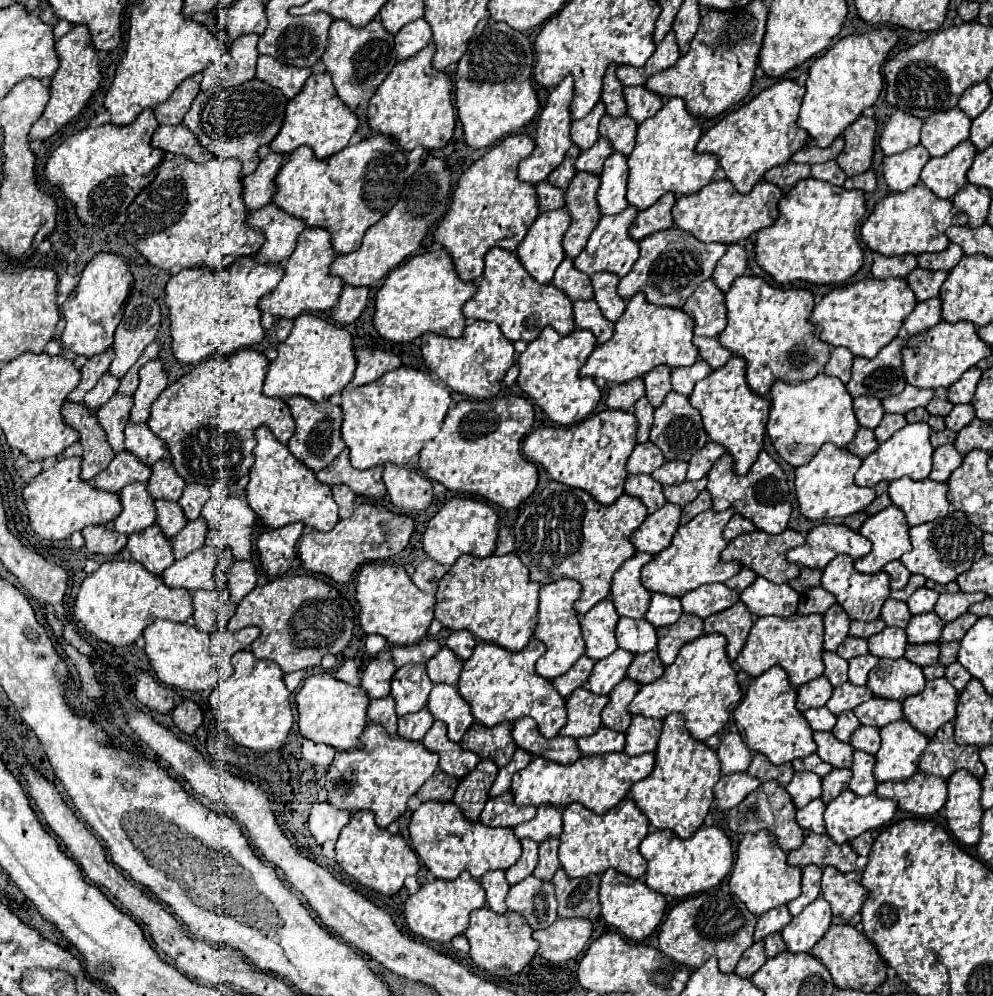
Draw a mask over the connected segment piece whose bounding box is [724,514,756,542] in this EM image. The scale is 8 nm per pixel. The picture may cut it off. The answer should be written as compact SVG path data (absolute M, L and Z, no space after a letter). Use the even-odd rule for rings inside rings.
M734 514L732 516L732 520L728 522L728 526L724 528L724 538L730 542L730 540L734 540L736 536L740 536L740 534L746 534L746 532L754 532L756 530L756 526L754 524L750 524L752 520L748 520L748 518L744 518L744 516L740 516L740 514Z

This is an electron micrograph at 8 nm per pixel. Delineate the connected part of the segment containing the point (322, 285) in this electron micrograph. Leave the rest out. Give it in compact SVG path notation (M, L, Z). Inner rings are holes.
M306 228L298 236L298 246L294 254L284 264L284 278L260 302L262 312L270 312L282 318L296 318L304 312L324 312L332 308L338 302L344 286L338 276L330 276L330 264L334 262L334 258L336 252L332 248L330 232L326 232L326 228Z

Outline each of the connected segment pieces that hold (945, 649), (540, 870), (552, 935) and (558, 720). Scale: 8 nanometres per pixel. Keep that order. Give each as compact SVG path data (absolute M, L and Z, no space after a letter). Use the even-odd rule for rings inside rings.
M942 642L940 644L940 664L948 666L948 664L956 662L958 650L960 650L960 644L958 642Z
M558 836L540 842L540 862L534 868L534 876L536 878L540 878L540 880L552 880L554 872L560 868L558 844L560 844Z
M558 918L552 926L534 932L534 938L540 942L538 954L554 964L576 958L590 936L592 922L588 918Z
M532 638L530 644L518 652L506 650L494 642L478 642L474 654L464 662L458 690L464 700L470 702L474 720L484 726L496 726L504 720L518 720L532 716L546 738L554 738L566 724L566 698L558 694L550 680L536 674L536 660L546 652L546 646Z

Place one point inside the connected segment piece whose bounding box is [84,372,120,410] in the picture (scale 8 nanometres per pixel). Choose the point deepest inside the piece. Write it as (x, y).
(108, 384)

